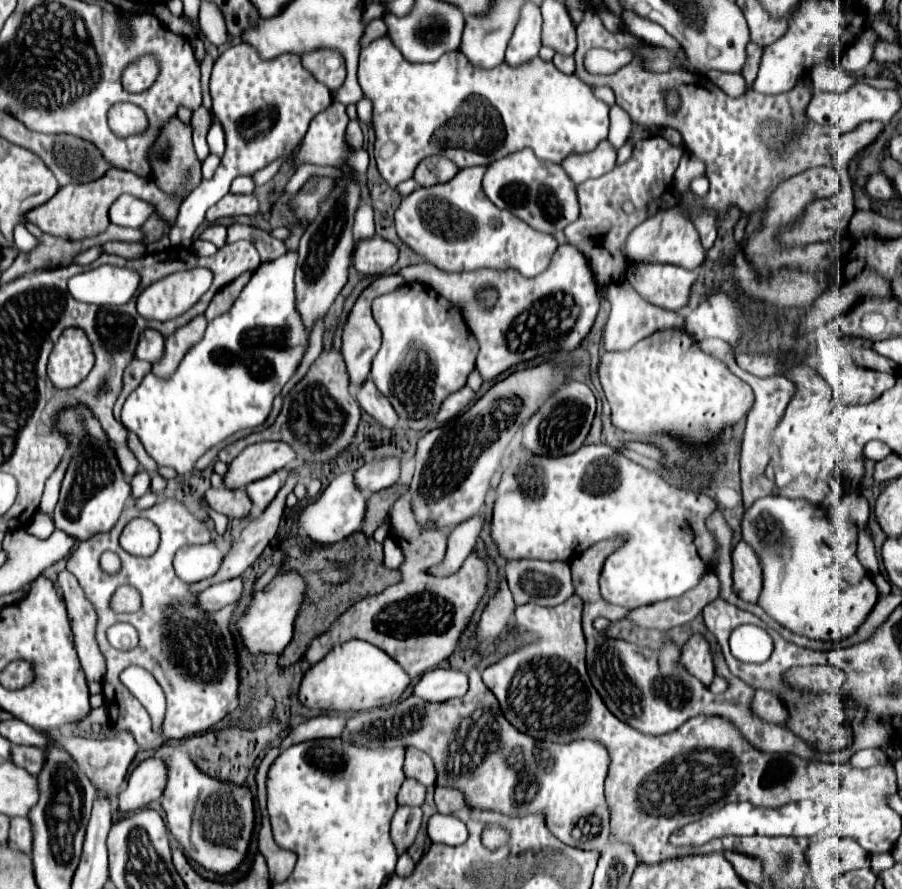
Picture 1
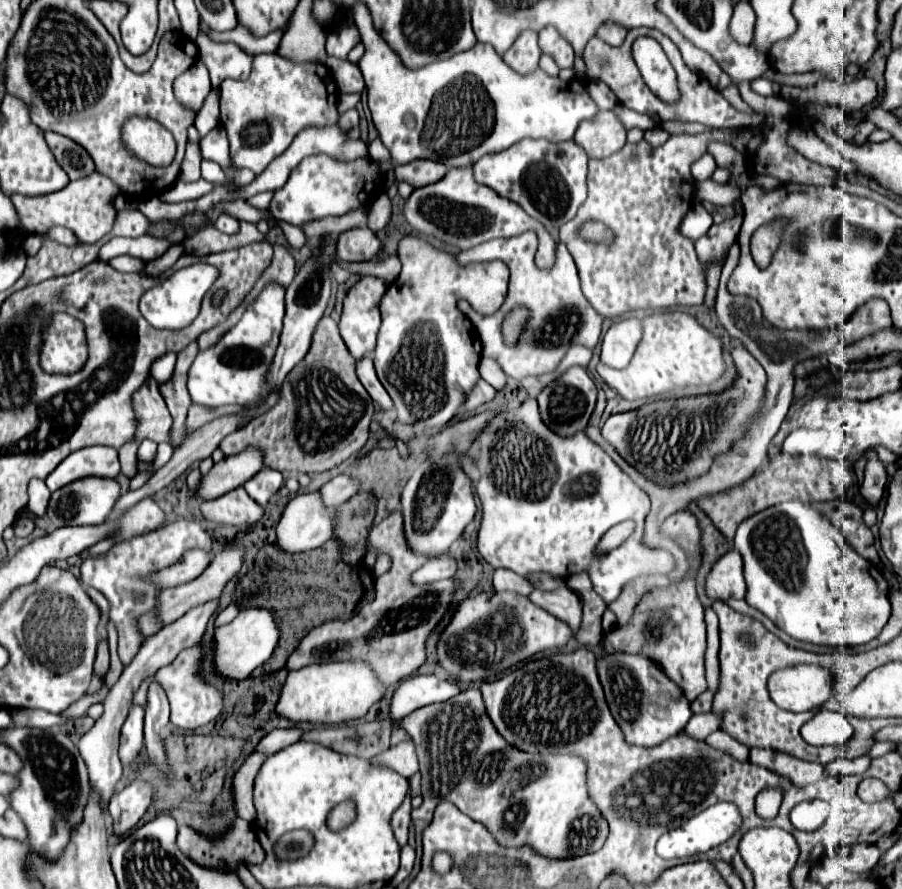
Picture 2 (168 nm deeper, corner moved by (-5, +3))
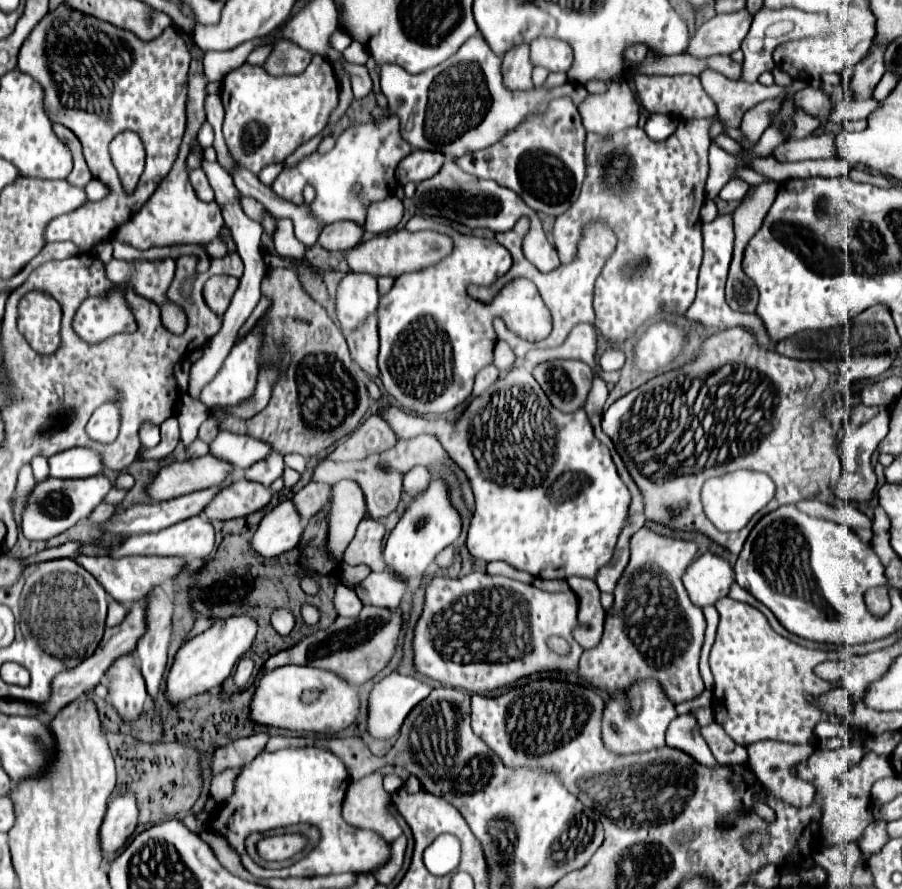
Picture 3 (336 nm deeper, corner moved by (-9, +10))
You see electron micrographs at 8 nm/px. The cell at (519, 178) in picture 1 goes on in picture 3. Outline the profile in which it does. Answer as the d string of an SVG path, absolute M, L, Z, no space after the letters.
M555 98L555 102L547 106L547 114L527 118L519 130L505 134L495 146L453 160L467 174L489 178L499 186L515 190L535 212L559 216L581 192L585 178L585 128L571 98Z

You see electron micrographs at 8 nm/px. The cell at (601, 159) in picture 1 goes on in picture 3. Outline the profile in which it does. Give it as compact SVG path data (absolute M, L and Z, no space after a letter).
M615 80L603 94L587 94L579 104L579 114L587 132L609 136L637 126L639 102L625 80Z

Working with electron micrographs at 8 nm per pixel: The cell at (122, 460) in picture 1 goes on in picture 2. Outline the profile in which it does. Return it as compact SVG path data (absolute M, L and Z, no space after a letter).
M93 445L93 447L85 447L81 451L71 453L71 457L67 457L63 461L63 465L59 465L45 479L45 483L51 491L55 491L55 489L61 489L63 485L79 479L79 477L87 477L87 475L117 477L119 473L121 473L119 453L111 447Z

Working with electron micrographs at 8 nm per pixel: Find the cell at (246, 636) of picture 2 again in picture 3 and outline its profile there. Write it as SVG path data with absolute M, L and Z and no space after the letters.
M237 616L227 620L213 622L211 628L201 632L199 636L187 640L175 654L173 666L165 678L165 698L169 704L177 706L195 694L203 694L215 686L221 686L225 678L231 676L235 664L245 656L251 648L257 634L257 624L253 618Z

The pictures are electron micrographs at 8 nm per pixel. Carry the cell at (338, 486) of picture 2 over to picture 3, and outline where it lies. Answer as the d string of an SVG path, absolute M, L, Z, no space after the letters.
M307 484L301 488L291 500L295 508L299 510L299 516L303 520L309 520L315 516L323 506L327 506L327 494L329 494L329 484Z

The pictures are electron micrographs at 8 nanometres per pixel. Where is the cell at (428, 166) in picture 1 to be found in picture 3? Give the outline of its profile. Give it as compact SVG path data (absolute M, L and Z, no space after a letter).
M413 150L407 158L403 158L403 162L399 162L397 180L401 184L423 182L423 180L435 176L439 172L439 168L443 166L443 162L445 162L445 156L439 152Z

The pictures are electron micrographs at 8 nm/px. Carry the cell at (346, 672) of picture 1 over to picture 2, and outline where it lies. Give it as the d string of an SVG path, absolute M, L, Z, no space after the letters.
M335 661L307 665L299 671L289 671L283 685L277 713L293 721L319 721L319 723L345 723L363 717L369 707L383 699L387 687L375 677L367 661Z

